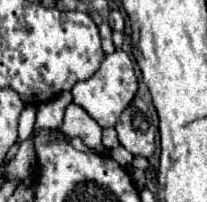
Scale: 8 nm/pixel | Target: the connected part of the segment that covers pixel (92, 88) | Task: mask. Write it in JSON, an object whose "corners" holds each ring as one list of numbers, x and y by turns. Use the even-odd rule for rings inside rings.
{"corners":[[115,50,113,54,103,56,99,70,91,78,75,82,75,86,71,88,71,94,73,94,73,102,81,106,91,118,95,118,101,128,109,128,109,126,115,126,121,112,131,104,131,100,137,94,137,88,139,84,137,84,137,76,129,54,123,50]]}

